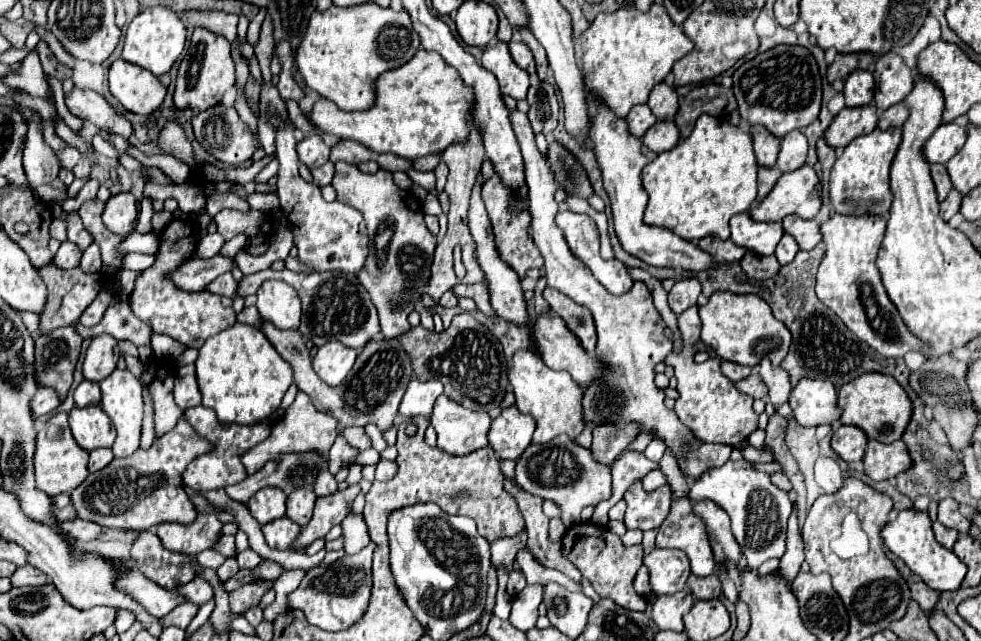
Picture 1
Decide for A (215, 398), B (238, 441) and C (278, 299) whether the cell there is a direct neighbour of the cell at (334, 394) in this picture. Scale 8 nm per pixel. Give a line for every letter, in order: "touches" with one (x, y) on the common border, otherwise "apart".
A: touches (278, 352)
B: apart
C: touches (277, 327)

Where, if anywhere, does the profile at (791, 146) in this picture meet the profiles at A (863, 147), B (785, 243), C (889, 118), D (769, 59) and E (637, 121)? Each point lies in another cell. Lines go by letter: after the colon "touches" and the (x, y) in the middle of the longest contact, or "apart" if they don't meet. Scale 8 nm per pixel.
A: apart
B: apart
C: apart
D: touches (789, 132)
E: apart

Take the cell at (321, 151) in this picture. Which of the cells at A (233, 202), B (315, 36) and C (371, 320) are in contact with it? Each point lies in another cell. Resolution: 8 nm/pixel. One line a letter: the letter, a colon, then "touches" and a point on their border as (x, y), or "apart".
A: apart
B: apart
C: apart

